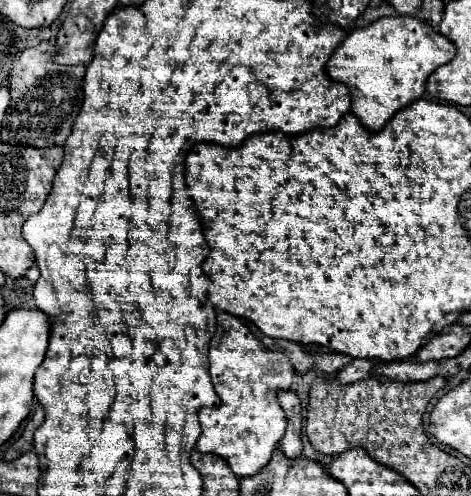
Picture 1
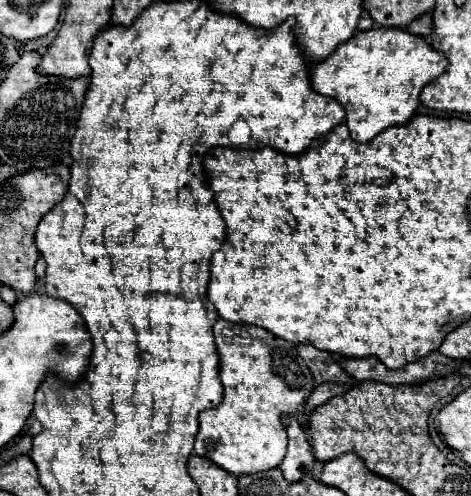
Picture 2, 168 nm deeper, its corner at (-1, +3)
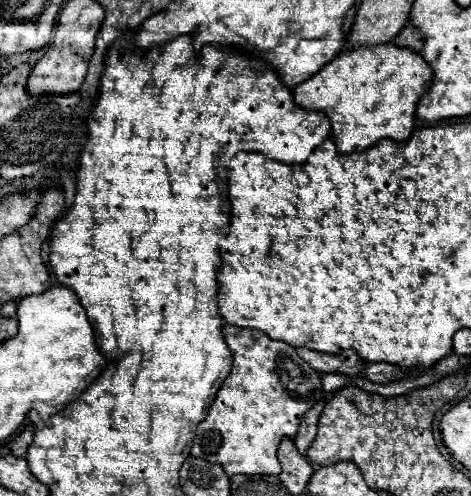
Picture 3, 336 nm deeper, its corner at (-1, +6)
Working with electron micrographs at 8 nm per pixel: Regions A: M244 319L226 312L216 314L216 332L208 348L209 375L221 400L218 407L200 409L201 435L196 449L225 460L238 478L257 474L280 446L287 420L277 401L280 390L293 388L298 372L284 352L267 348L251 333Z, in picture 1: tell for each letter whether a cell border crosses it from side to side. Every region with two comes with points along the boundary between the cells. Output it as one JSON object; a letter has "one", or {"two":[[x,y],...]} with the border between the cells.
{"A":"one"}

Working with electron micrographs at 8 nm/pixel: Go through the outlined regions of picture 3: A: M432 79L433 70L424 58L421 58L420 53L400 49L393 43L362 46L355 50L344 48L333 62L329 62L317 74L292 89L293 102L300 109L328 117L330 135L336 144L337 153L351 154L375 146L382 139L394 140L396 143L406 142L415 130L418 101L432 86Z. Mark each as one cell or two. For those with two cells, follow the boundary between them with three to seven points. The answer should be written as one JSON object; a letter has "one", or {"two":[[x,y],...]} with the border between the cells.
{"A":"one"}

